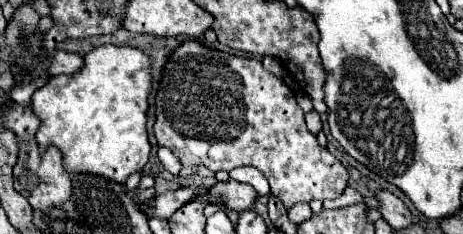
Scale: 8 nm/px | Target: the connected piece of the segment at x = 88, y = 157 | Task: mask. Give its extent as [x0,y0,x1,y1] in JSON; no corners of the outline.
[32,45,150,185]

